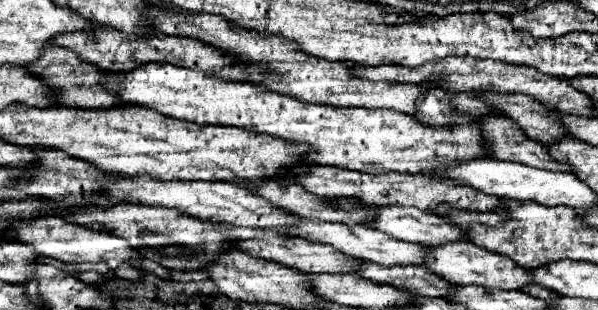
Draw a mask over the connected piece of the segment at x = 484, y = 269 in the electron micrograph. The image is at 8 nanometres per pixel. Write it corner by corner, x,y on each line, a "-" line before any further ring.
455,242
455,244
443,244
443,246
429,248
429,256
427,256
425,266
455,286
475,284
475,286
499,288
499,290
521,290
521,288
533,284
533,276
529,274
529,270
521,268
519,264
515,264
507,256
489,252
489,250
475,246
471,242

